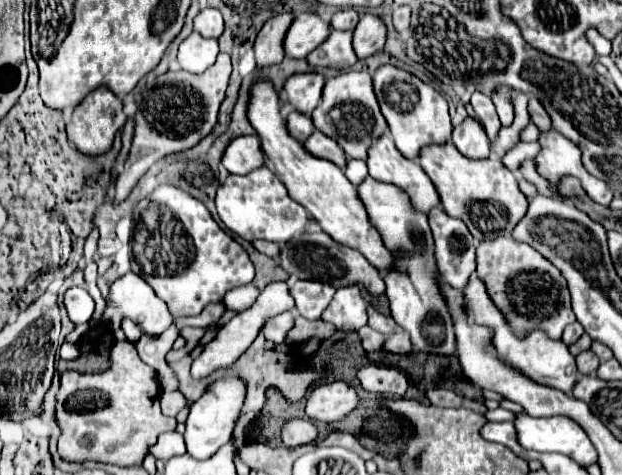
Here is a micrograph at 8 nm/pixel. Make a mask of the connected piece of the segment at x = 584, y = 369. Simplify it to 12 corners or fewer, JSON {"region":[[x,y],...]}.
{"region":[[591,350],[577,356],[577,368],[583,376],[593,376],[599,358]]}

